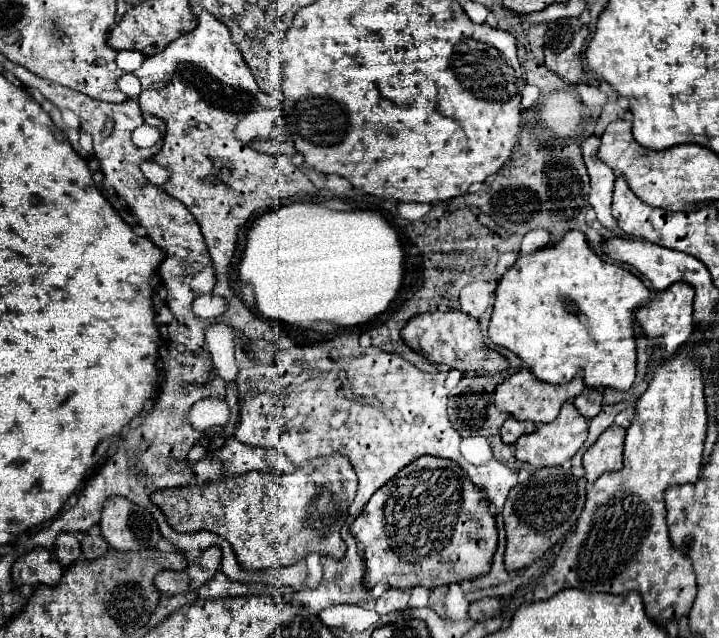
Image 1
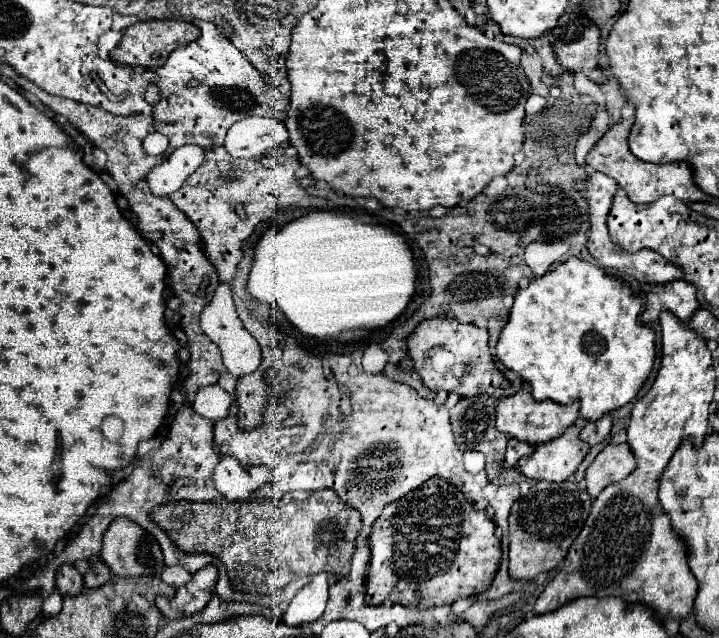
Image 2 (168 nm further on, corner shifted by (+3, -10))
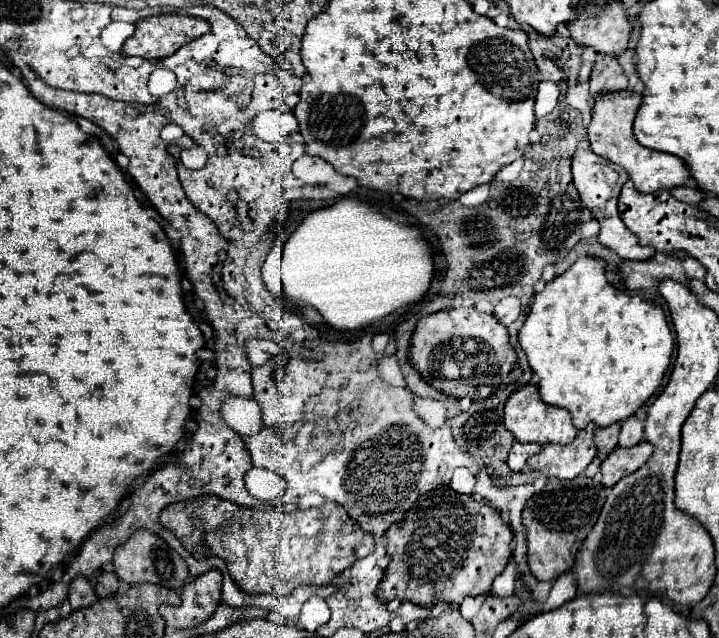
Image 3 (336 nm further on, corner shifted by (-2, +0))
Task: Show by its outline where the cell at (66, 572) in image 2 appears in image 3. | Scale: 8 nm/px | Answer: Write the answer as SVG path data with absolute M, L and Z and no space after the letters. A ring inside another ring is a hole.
M83 576L75 578L75 582L71 582L69 586L69 604L73 610L83 610L83 608L89 608L93 606L97 600L95 596L95 590L91 586L91 582Z

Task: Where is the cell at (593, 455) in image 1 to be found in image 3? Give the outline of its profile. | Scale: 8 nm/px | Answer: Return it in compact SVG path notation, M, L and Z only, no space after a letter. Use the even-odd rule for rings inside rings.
M641 442L633 448L615 448L601 464L603 486L607 488L615 486L621 478L639 470L649 460L651 454L653 454L653 446L649 442Z

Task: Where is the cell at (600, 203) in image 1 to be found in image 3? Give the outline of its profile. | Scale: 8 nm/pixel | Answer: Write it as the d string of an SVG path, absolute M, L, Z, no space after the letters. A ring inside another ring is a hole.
M601 56L591 72L591 100L589 106L595 104L595 98L601 92L611 92L611 90L625 90L627 88L627 76L623 68L617 62L617 56Z

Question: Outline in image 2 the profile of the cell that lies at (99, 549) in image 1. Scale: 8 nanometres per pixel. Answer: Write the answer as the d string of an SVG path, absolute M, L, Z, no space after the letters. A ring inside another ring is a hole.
M98 558L92 560L88 572L84 574L84 584L88 588L96 588L96 586L102 586L106 582L110 582L110 570L108 570L108 566L102 560L98 560Z

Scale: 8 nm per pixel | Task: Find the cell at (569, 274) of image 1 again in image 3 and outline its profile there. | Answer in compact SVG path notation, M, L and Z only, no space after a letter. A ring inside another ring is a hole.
M579 258L563 276L549 282L543 292L535 294L519 332L521 348L539 376L541 400L549 406L569 410L577 430L583 430L589 422L605 428L633 416L661 386L675 344L661 304L649 294L631 296L613 288L605 278L603 264L599 258Z

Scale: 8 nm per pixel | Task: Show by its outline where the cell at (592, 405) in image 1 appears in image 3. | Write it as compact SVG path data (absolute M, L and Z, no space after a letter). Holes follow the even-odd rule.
M621 424L617 426L607 426L607 428L599 428L595 432L595 444L599 448L599 452L603 452L605 456L617 446L617 438L619 438L619 430L621 430Z

